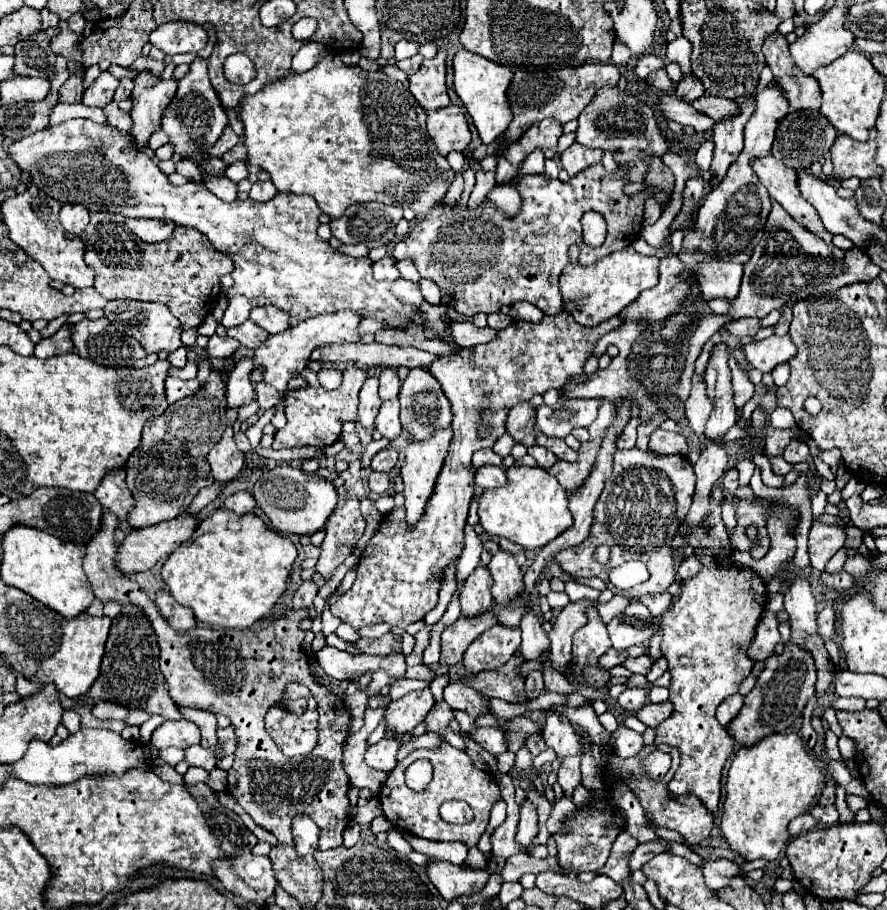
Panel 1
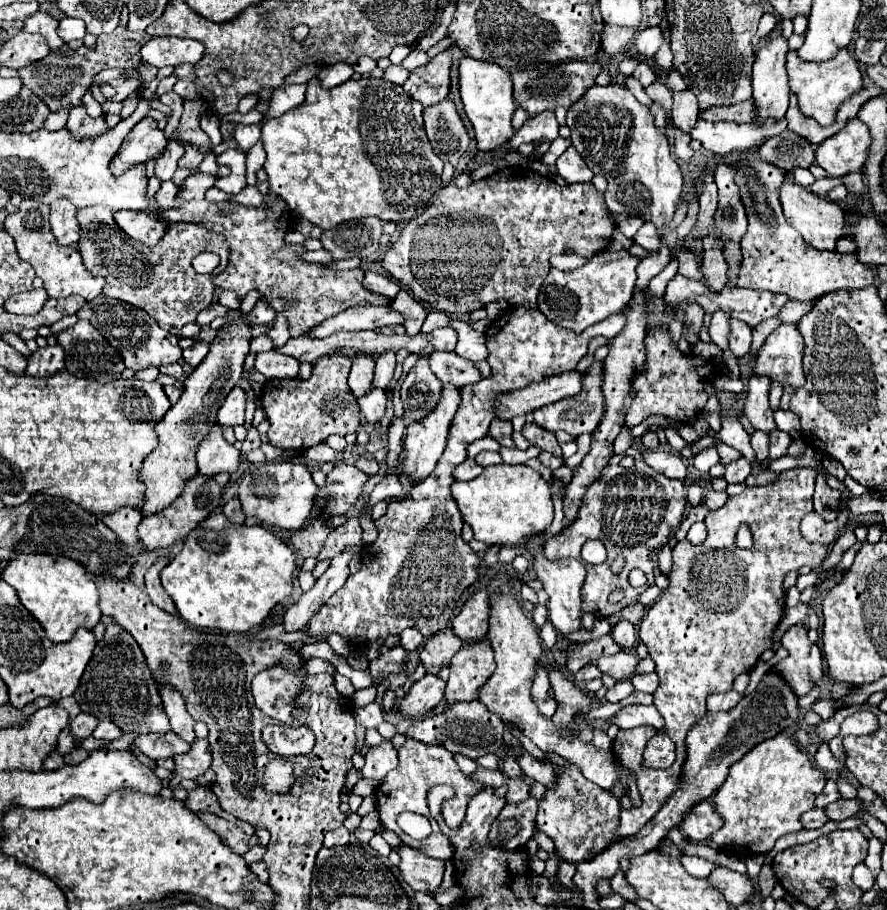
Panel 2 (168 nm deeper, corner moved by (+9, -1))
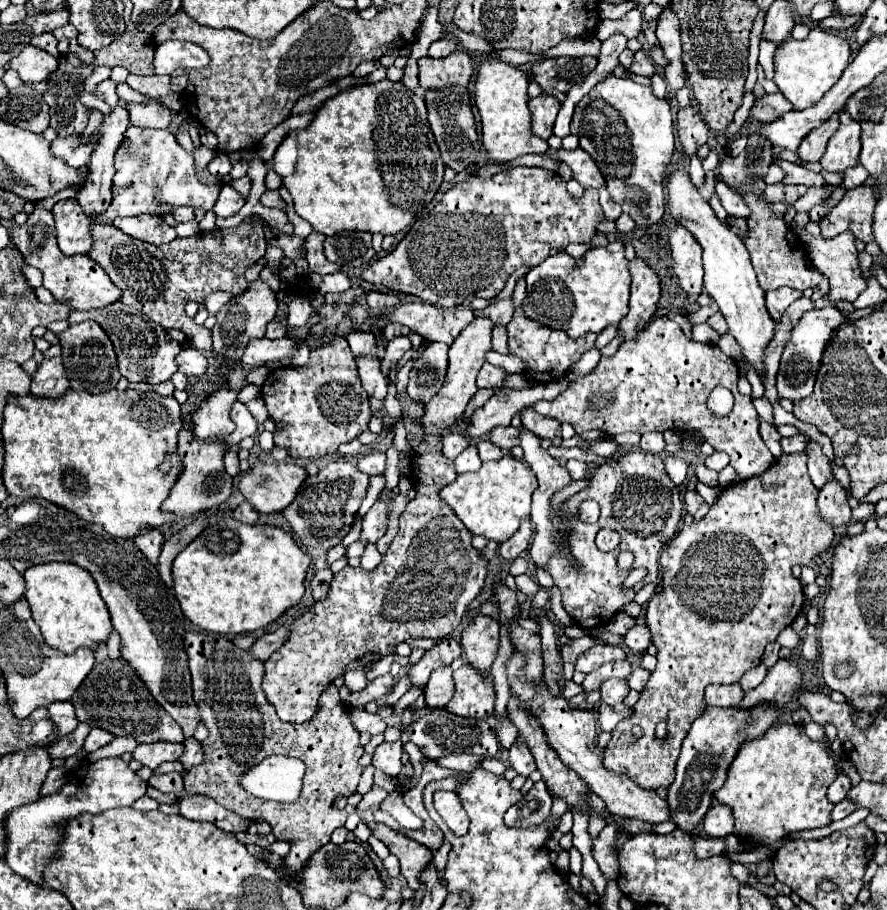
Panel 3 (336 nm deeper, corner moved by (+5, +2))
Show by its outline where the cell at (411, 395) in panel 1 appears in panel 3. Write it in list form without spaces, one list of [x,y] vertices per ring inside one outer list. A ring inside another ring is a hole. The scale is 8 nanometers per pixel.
[[[431,342],[421,358],[415,360],[415,366],[409,374],[407,394],[421,406],[427,406],[429,400],[439,392],[445,372],[447,372],[447,344]]]

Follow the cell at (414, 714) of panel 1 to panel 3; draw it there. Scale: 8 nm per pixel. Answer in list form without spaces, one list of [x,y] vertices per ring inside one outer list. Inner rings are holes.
[[[445,666],[445,668],[437,668],[427,686],[423,688],[423,694],[425,694],[425,704],[429,708],[445,708],[447,702],[451,700],[453,696],[453,676],[451,676],[451,668]]]

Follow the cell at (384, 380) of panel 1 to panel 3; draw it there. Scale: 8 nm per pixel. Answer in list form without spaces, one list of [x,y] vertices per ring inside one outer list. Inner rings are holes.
[[[399,336],[399,338],[393,338],[387,348],[385,348],[385,358],[381,360],[381,372],[385,376],[391,374],[391,368],[401,360],[401,356],[411,348],[411,342],[407,336]]]

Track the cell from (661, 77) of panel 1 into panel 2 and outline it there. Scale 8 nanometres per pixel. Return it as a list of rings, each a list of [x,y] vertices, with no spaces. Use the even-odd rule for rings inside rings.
[[[641,61],[637,67],[635,67],[635,71],[633,71],[633,77],[643,85],[643,87],[647,87],[647,85],[651,85],[657,77],[655,77],[655,73],[653,73],[653,69],[645,63],[645,61]]]

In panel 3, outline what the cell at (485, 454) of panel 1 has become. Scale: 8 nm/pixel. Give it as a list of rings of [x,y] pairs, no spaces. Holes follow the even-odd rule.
[[[483,440],[477,444],[479,448],[479,456],[483,462],[489,462],[489,460],[501,460],[503,458],[503,450],[497,448],[495,444],[491,444],[489,440]]]

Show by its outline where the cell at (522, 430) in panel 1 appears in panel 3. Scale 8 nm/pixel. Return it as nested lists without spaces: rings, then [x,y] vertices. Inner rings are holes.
[[[497,426],[497,428],[491,430],[489,440],[499,448],[509,450],[509,448],[519,444],[519,430],[513,428],[513,426]]]

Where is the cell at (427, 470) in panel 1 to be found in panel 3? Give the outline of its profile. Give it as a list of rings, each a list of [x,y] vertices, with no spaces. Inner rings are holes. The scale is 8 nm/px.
[[[475,318],[461,334],[459,338],[453,342],[451,350],[449,350],[449,368],[447,368],[447,376],[445,382],[441,386],[441,390],[431,398],[431,402],[425,406],[425,416],[421,420],[423,426],[423,436],[421,440],[429,446],[433,446],[435,450],[443,448],[443,436],[455,426],[457,418],[461,416],[461,412],[465,410],[469,398],[477,392],[475,386],[475,378],[479,368],[485,362],[485,352],[491,350],[491,330],[493,330],[493,322],[489,318]]]

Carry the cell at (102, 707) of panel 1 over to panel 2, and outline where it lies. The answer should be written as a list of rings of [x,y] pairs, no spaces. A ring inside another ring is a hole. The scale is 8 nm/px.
[[[79,713],[75,719],[71,719],[69,723],[69,729],[71,729],[71,735],[73,739],[85,739],[93,733],[93,729],[97,727],[97,719],[93,715],[85,715],[85,713]]]

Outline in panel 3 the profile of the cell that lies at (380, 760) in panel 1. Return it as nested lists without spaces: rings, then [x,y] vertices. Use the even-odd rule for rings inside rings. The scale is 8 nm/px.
[[[397,740],[397,742],[383,742],[375,748],[375,754],[373,754],[373,766],[387,772],[387,774],[393,774],[397,776],[401,772],[401,756],[403,756],[403,742]]]

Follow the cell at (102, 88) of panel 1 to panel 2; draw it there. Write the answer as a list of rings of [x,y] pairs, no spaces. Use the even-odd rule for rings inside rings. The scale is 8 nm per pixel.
[[[79,105],[69,111],[69,121],[65,129],[73,135],[73,139],[93,139],[93,137],[103,135],[103,131],[107,131],[109,127],[105,123],[105,117],[93,119],[87,115],[85,107]]]

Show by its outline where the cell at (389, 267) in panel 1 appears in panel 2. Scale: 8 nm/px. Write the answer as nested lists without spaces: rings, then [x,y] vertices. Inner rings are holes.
[[[367,271],[365,273],[365,279],[363,279],[363,287],[375,295],[381,295],[381,297],[387,297],[387,299],[395,299],[395,295],[399,293],[399,285],[385,277],[385,275],[379,275],[375,271]]]

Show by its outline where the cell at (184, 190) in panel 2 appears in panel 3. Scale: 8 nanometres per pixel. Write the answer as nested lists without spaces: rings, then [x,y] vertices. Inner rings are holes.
[[[129,128],[121,148],[115,154],[115,178],[113,178],[113,202],[107,212],[101,214],[101,222],[111,222],[117,216],[137,216],[143,212],[149,214],[169,214],[171,208],[165,206],[193,206],[211,210],[219,198],[219,190],[223,182],[209,174],[209,170],[195,170],[193,154],[189,154],[169,130],[155,130],[155,128]]]

